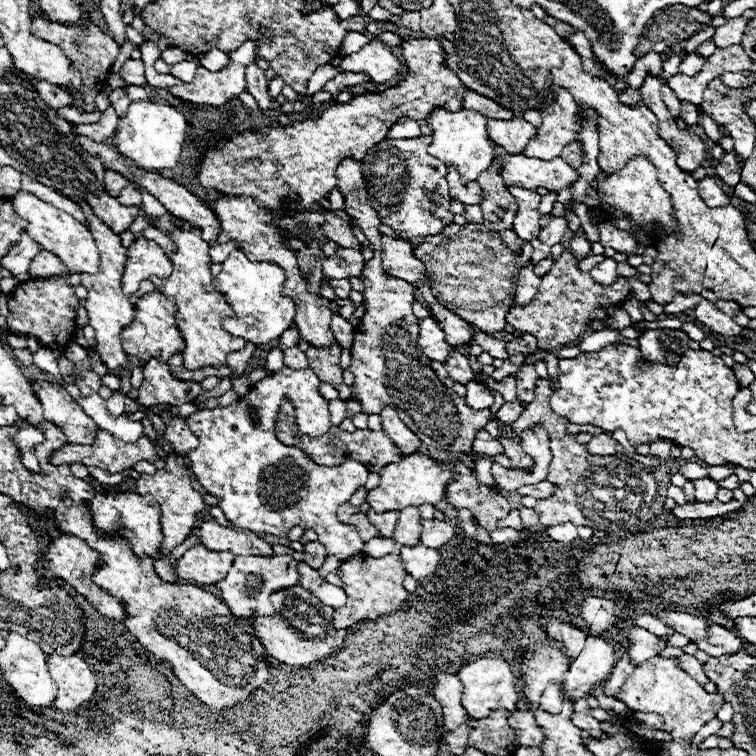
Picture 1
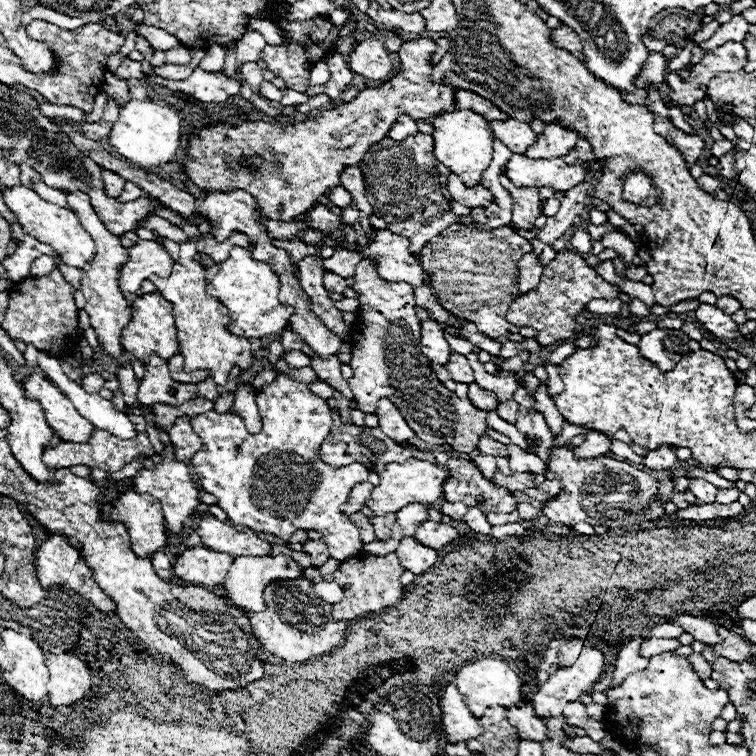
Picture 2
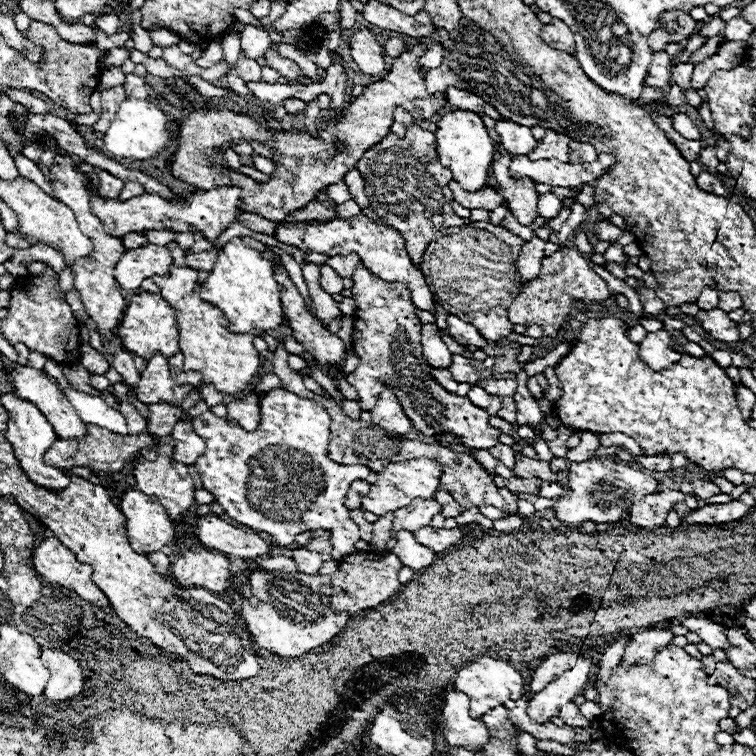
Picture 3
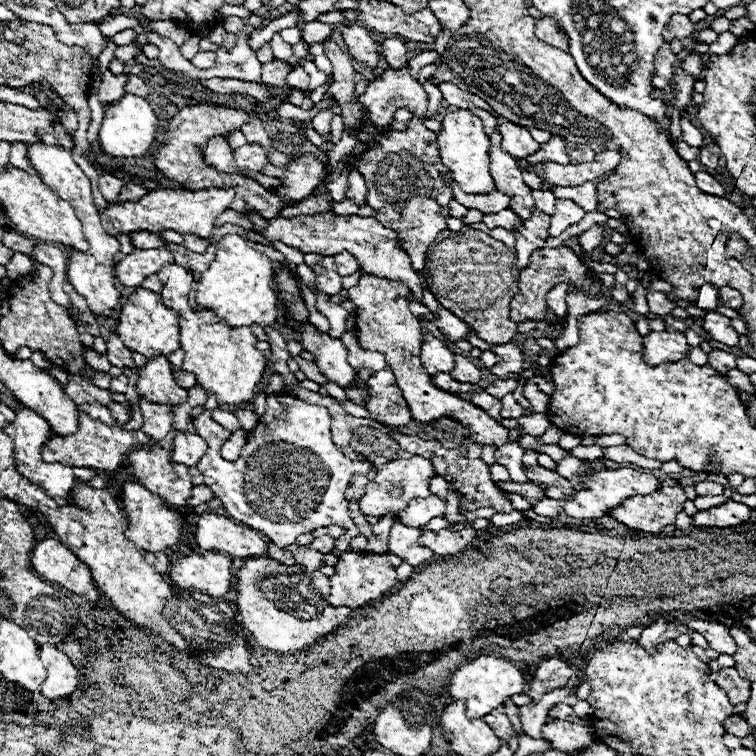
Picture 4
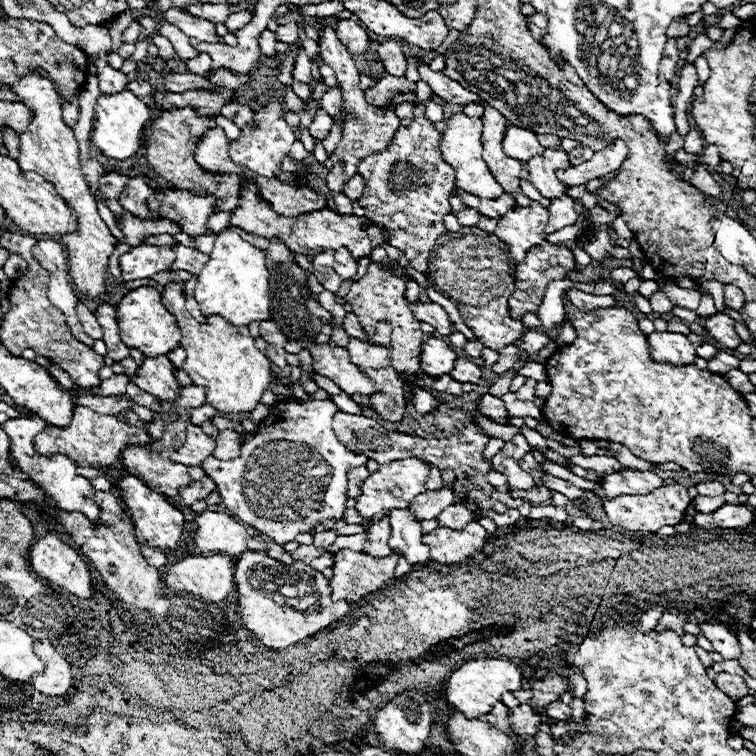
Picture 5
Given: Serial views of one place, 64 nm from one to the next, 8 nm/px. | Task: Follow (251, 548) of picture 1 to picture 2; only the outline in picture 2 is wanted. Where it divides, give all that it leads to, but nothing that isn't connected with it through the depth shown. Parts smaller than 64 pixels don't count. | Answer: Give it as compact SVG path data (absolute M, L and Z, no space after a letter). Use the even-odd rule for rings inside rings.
M208 516L200 520L198 536L202 544L214 552L228 552L238 556L270 556L270 544L250 528L228 526L226 522Z

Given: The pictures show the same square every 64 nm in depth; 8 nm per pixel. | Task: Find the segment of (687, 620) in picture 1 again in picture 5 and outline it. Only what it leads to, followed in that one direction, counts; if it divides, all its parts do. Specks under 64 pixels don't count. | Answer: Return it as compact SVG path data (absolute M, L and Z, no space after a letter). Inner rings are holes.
M702 622L698 626L702 628L704 636L712 642L714 650L718 654L722 654L724 660L738 660L740 658L740 642L730 632L728 626L724 626L724 624L708 624L708 622Z

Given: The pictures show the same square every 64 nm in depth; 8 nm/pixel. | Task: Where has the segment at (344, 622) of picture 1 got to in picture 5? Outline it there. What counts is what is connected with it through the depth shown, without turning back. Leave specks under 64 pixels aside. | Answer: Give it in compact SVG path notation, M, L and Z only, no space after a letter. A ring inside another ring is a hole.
M342 548L334 554L334 578L332 598L358 602L366 594L380 590L388 580L394 580L394 568L398 562L398 554L390 554L386 558L374 558L364 552L354 552L350 548Z

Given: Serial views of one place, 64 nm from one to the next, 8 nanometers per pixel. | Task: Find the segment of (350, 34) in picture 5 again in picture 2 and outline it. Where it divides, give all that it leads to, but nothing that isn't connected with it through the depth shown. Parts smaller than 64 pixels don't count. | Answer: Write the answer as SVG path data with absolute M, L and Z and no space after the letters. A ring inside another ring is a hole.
M366 36L350 54L350 70L370 80L386 80L392 74L394 66L382 42L374 36Z

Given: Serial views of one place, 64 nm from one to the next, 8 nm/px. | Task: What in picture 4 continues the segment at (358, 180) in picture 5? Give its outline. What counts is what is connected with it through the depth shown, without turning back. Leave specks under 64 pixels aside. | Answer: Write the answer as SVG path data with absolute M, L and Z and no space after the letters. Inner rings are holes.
M352 170L350 178L348 178L346 198L352 200L354 204L364 204L364 196L366 196L366 184L364 184L364 178L360 176L358 170Z

